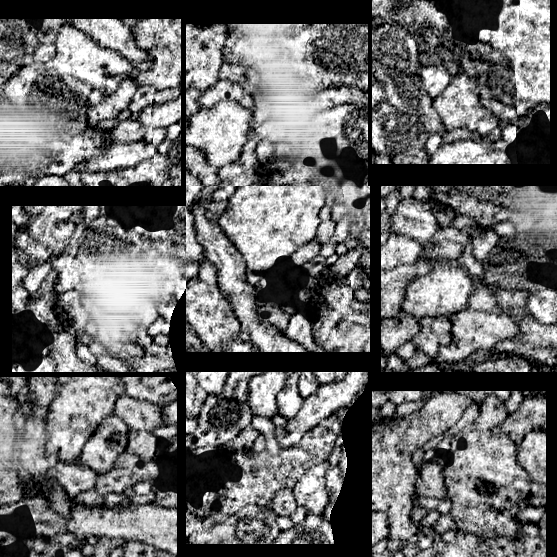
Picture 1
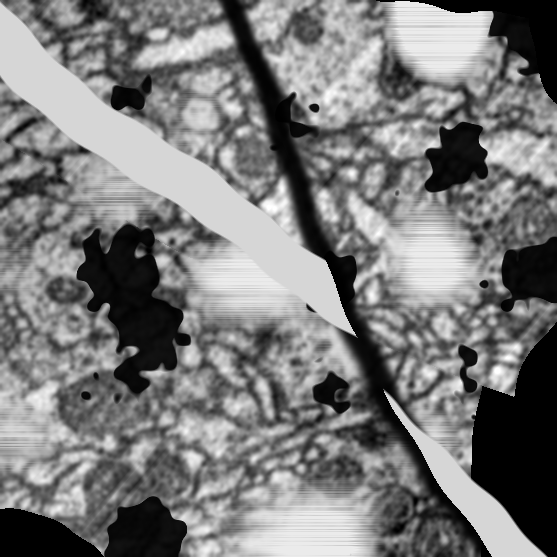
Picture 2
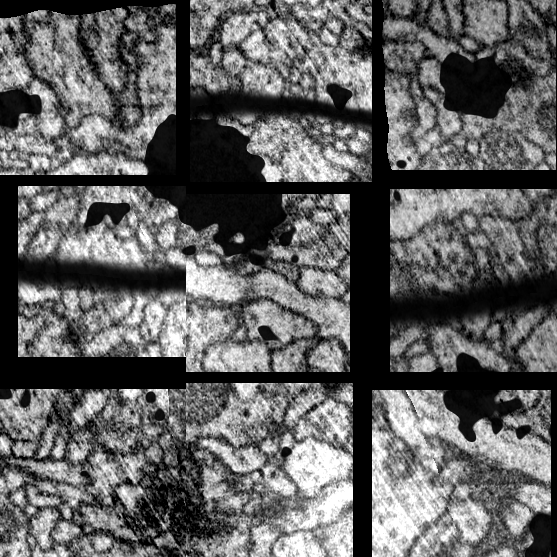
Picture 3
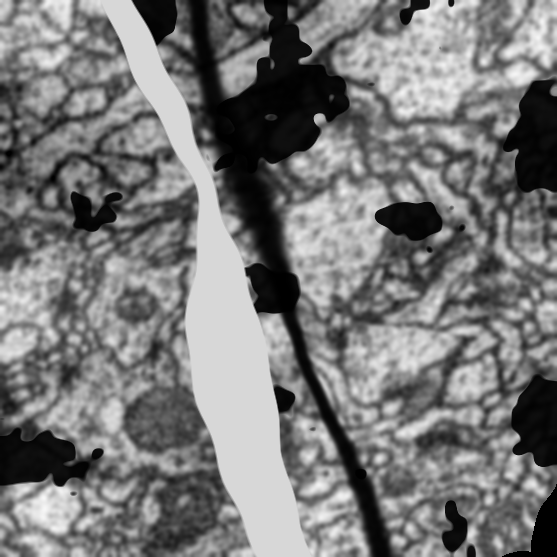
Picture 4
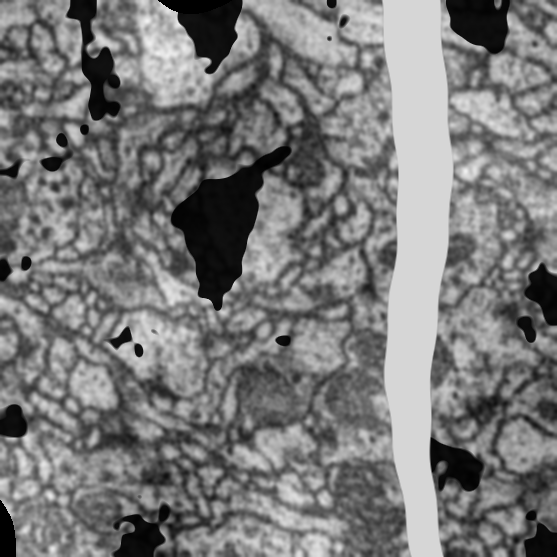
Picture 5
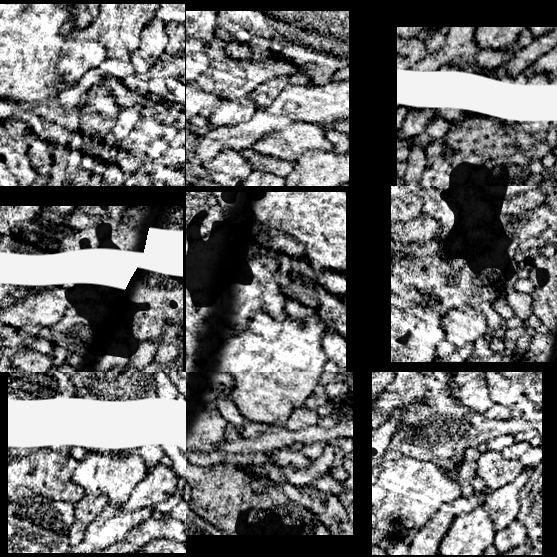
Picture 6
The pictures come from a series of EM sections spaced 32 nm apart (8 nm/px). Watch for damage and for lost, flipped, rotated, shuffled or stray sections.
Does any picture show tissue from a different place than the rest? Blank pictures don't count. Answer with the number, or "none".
none

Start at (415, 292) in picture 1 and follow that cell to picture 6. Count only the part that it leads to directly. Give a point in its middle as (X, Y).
(284, 145)

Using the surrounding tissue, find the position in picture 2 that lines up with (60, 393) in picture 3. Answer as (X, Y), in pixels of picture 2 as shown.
(268, 362)

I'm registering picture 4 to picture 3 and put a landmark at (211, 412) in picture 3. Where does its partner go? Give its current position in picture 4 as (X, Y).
(143, 441)

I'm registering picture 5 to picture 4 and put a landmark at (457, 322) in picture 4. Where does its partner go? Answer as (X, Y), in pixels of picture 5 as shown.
(149, 307)

